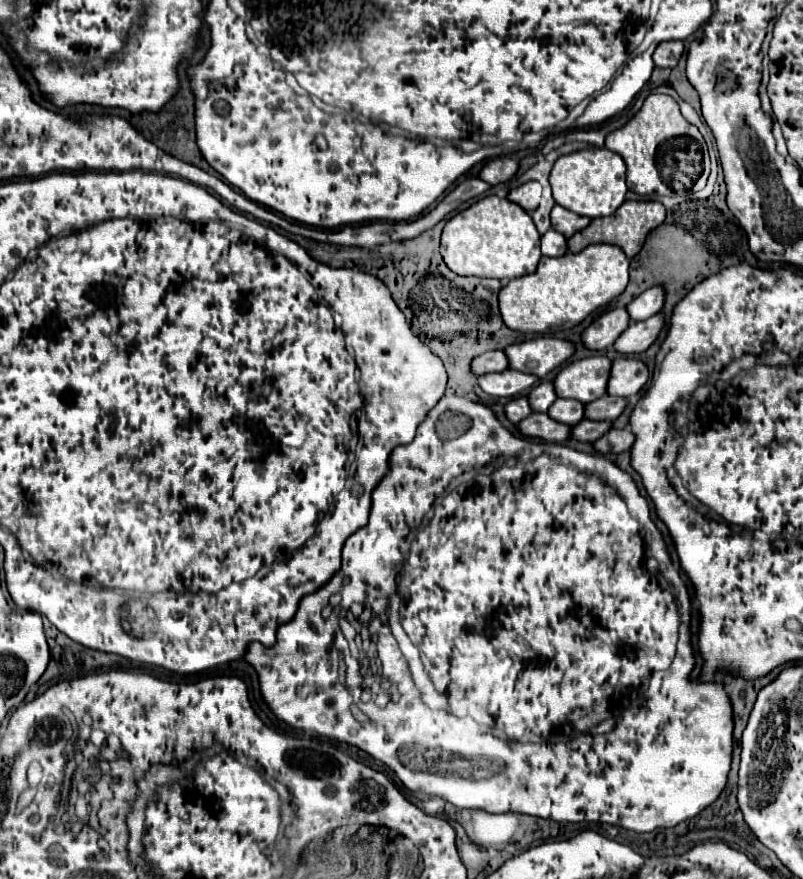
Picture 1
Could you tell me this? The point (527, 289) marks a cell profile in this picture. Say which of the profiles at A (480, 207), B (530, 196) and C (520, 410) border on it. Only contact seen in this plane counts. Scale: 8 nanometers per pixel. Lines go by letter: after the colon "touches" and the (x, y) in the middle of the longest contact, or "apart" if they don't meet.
A: touches (528, 273)
B: apart
C: apart

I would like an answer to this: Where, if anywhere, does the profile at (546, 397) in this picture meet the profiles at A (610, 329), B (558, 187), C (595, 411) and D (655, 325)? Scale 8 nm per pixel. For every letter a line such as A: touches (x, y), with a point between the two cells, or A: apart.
A: apart
B: apart
C: apart
D: apart

